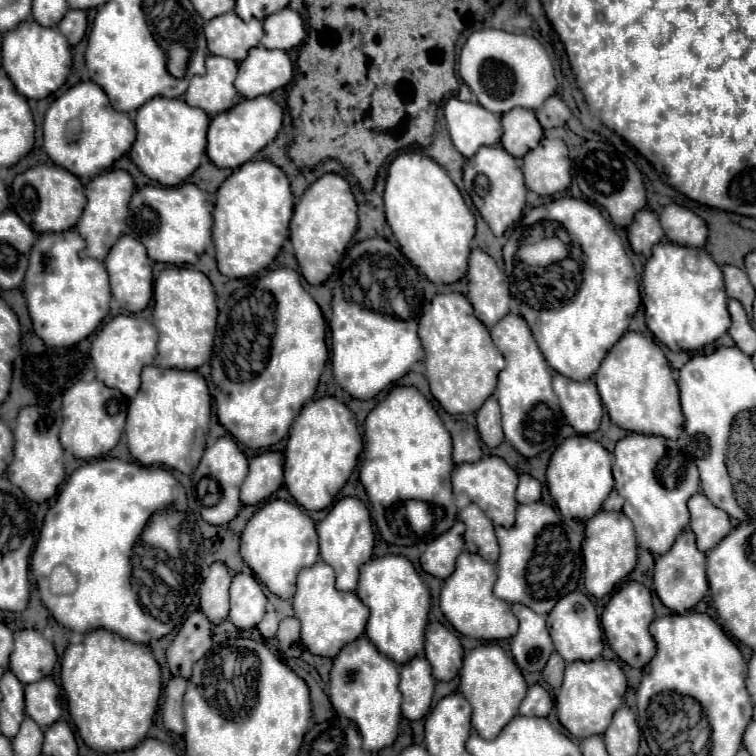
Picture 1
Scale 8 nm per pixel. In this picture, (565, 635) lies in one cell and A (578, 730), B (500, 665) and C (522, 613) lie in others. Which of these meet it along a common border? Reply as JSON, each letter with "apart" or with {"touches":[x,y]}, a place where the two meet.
{"A":{"touches":[583,660]},"B":"apart","C":{"touches":[549,633]}}

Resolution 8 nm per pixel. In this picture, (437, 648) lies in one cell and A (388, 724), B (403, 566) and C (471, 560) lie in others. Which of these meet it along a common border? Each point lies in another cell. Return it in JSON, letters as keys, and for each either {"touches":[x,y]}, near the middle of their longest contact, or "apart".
{"A":"apart","B":{"touches":[424,637]},"C":{"touches":[453,629]}}

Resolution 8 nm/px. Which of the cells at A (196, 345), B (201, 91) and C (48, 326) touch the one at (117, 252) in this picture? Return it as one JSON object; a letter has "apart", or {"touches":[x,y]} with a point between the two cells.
{"A":{"touches":[152,293]},"B":"apart","C":{"touches":[108,281]}}

